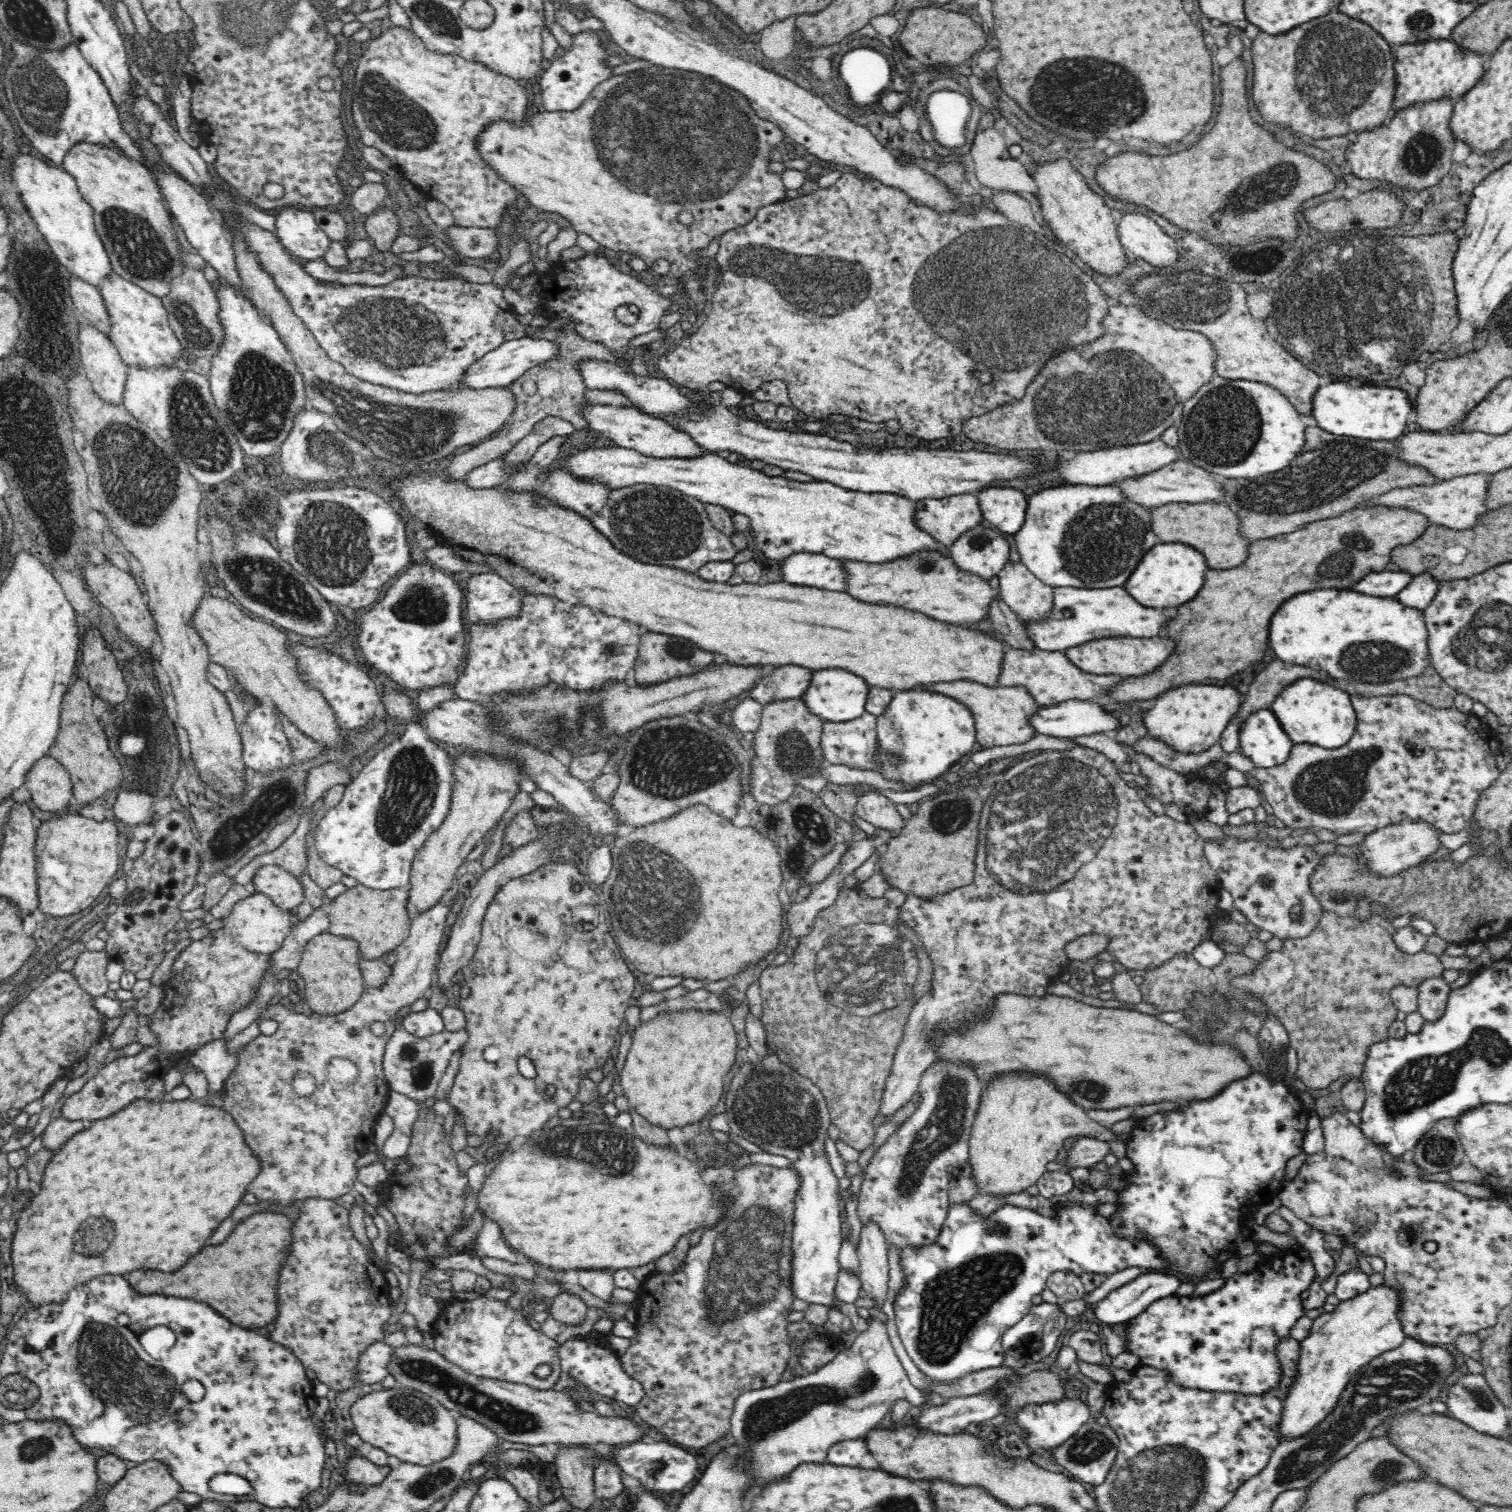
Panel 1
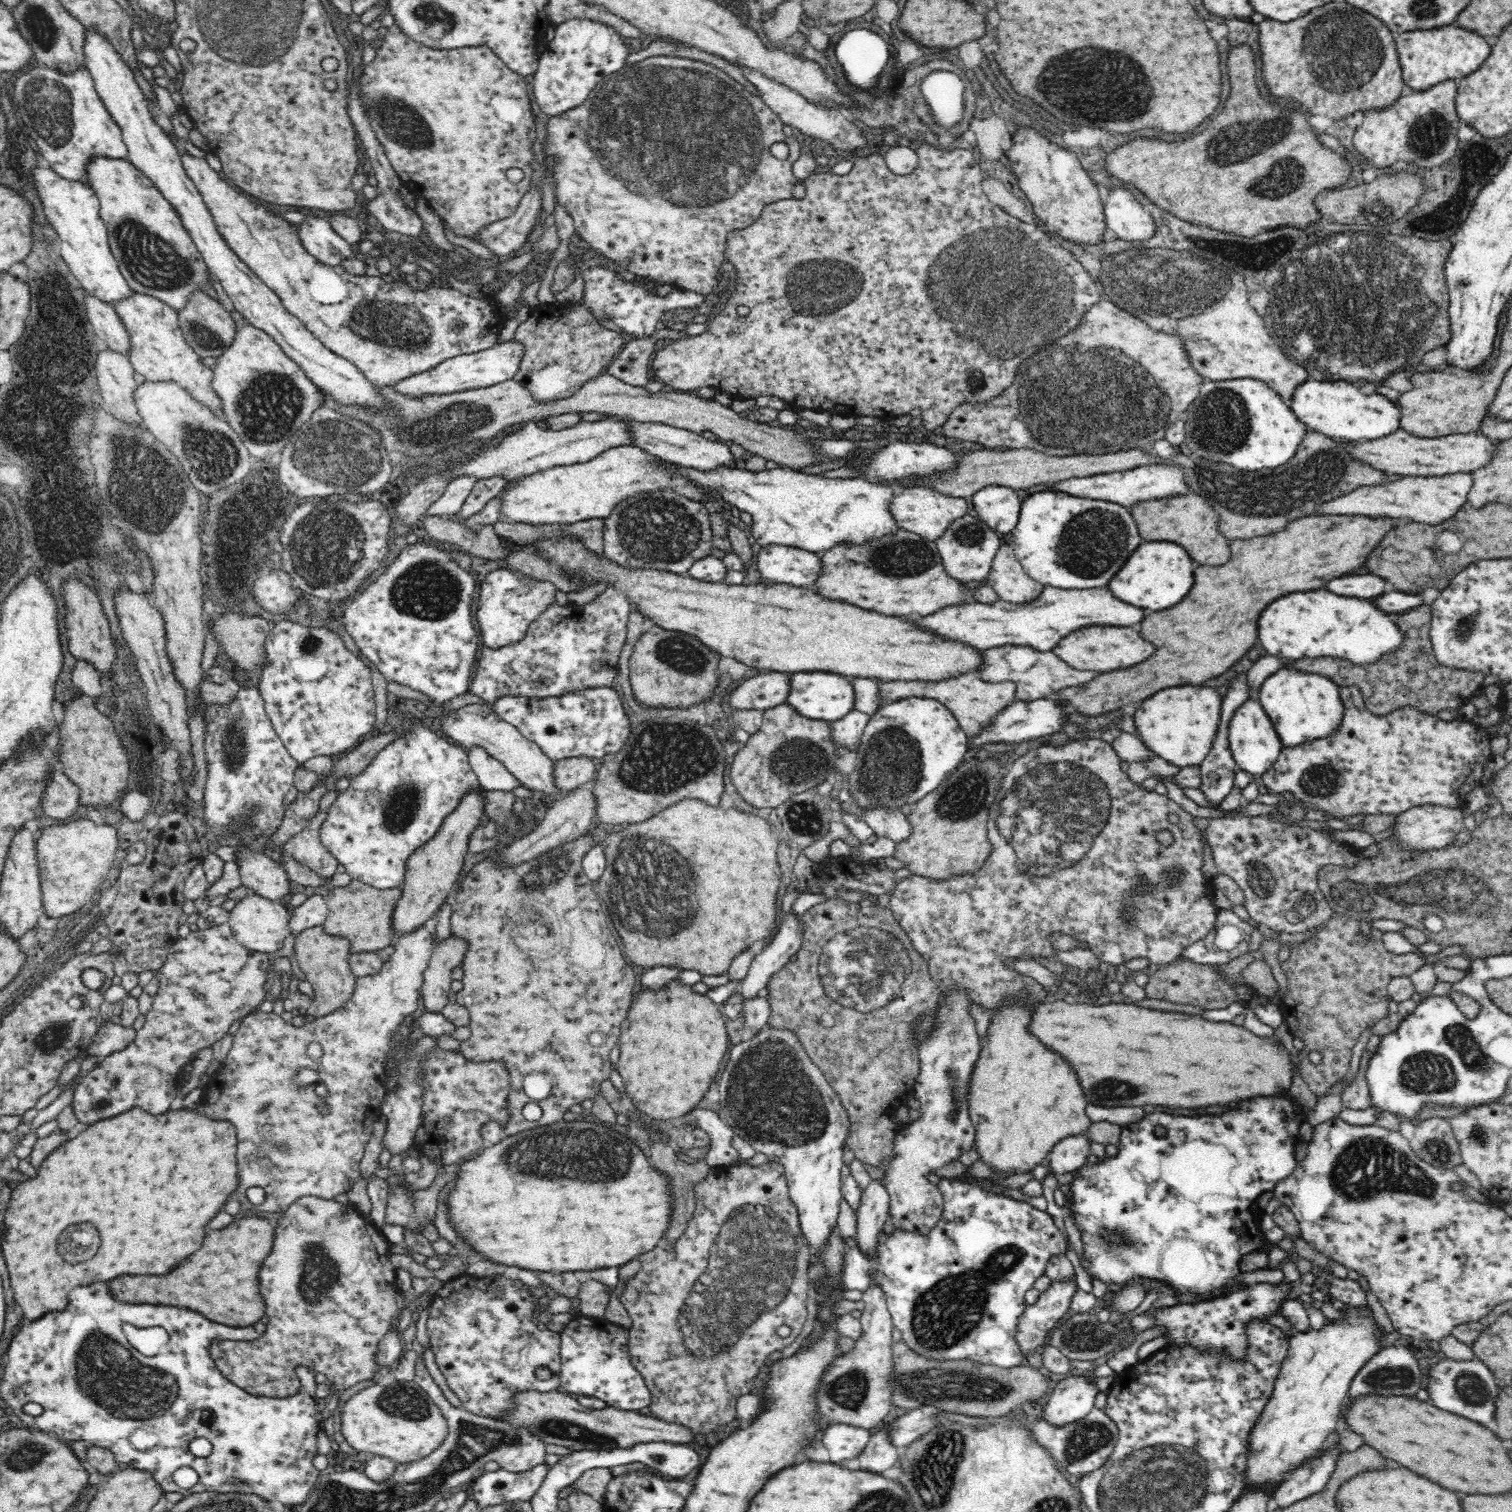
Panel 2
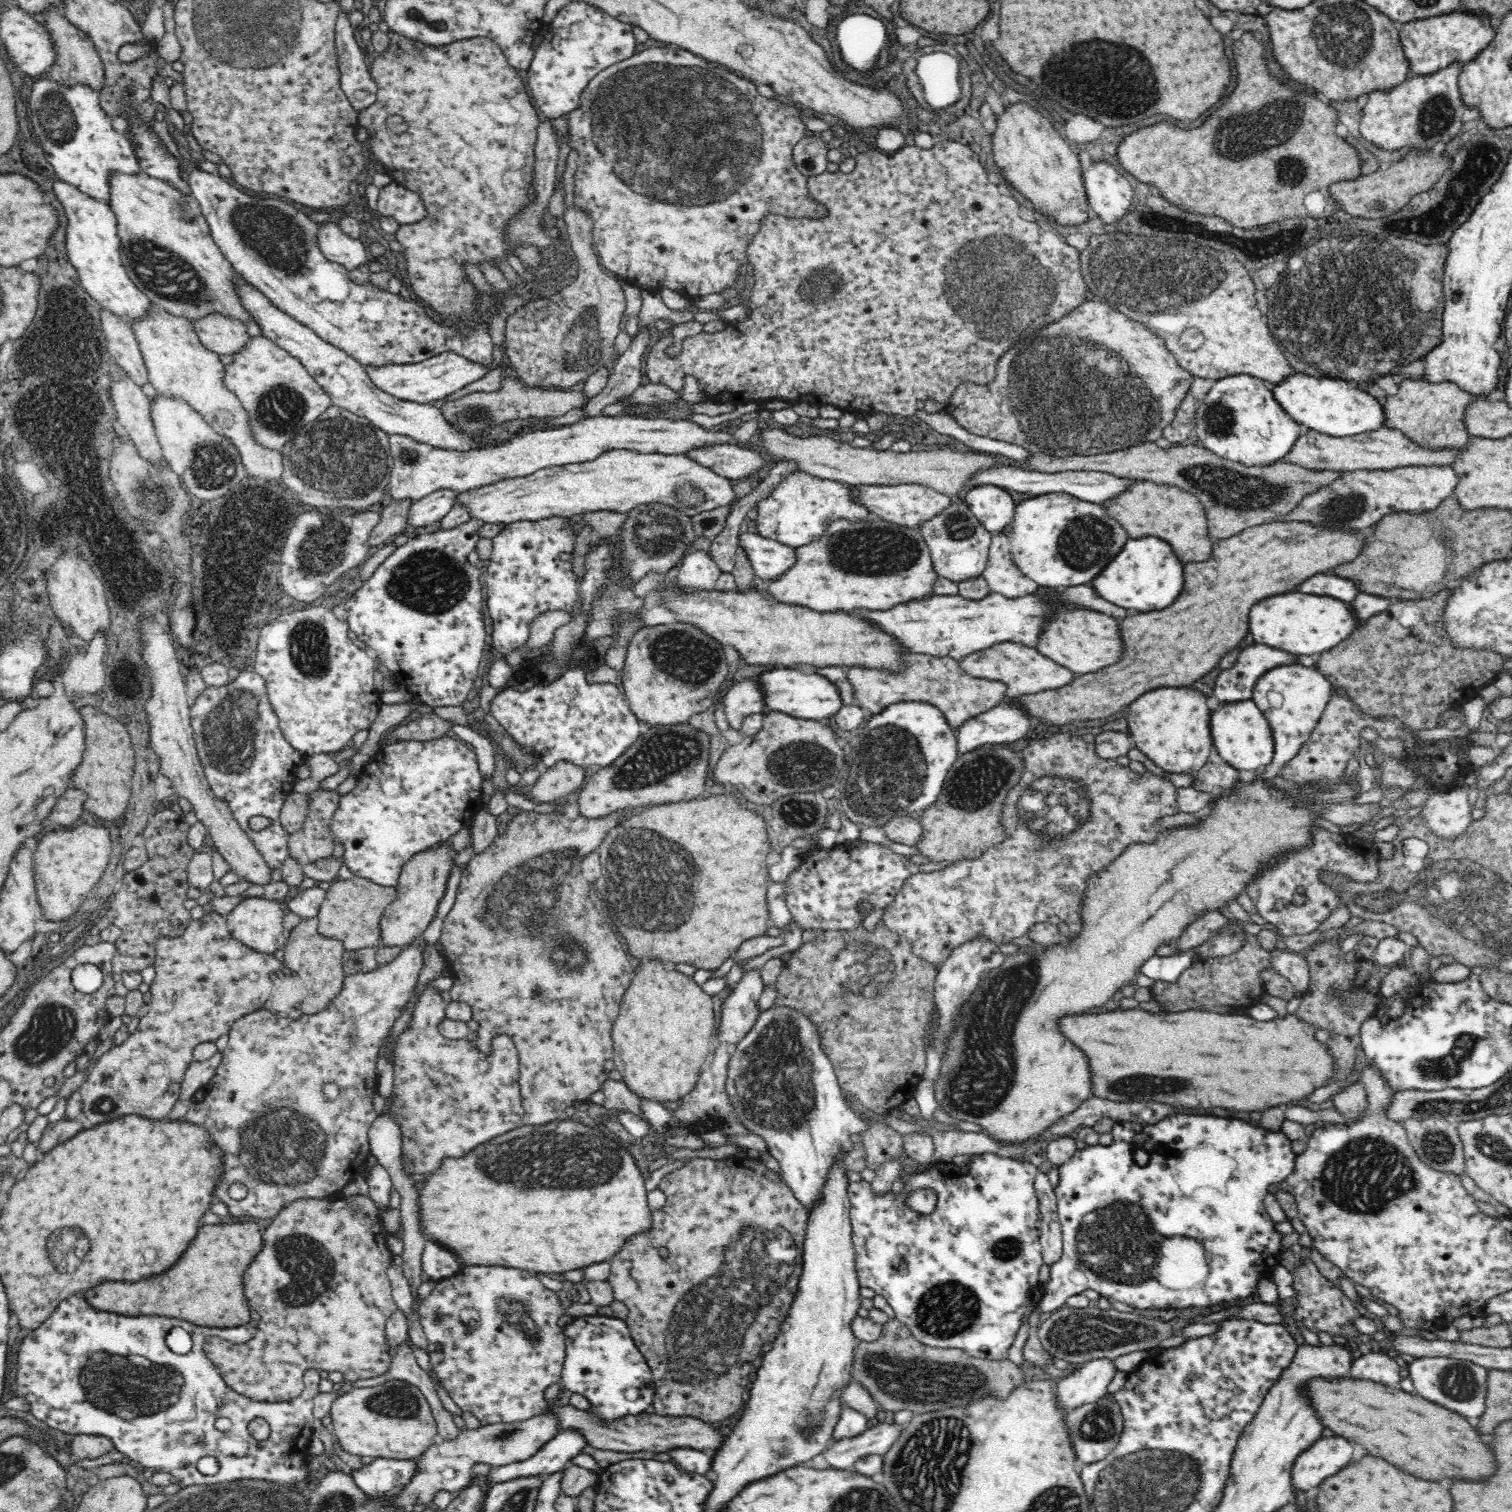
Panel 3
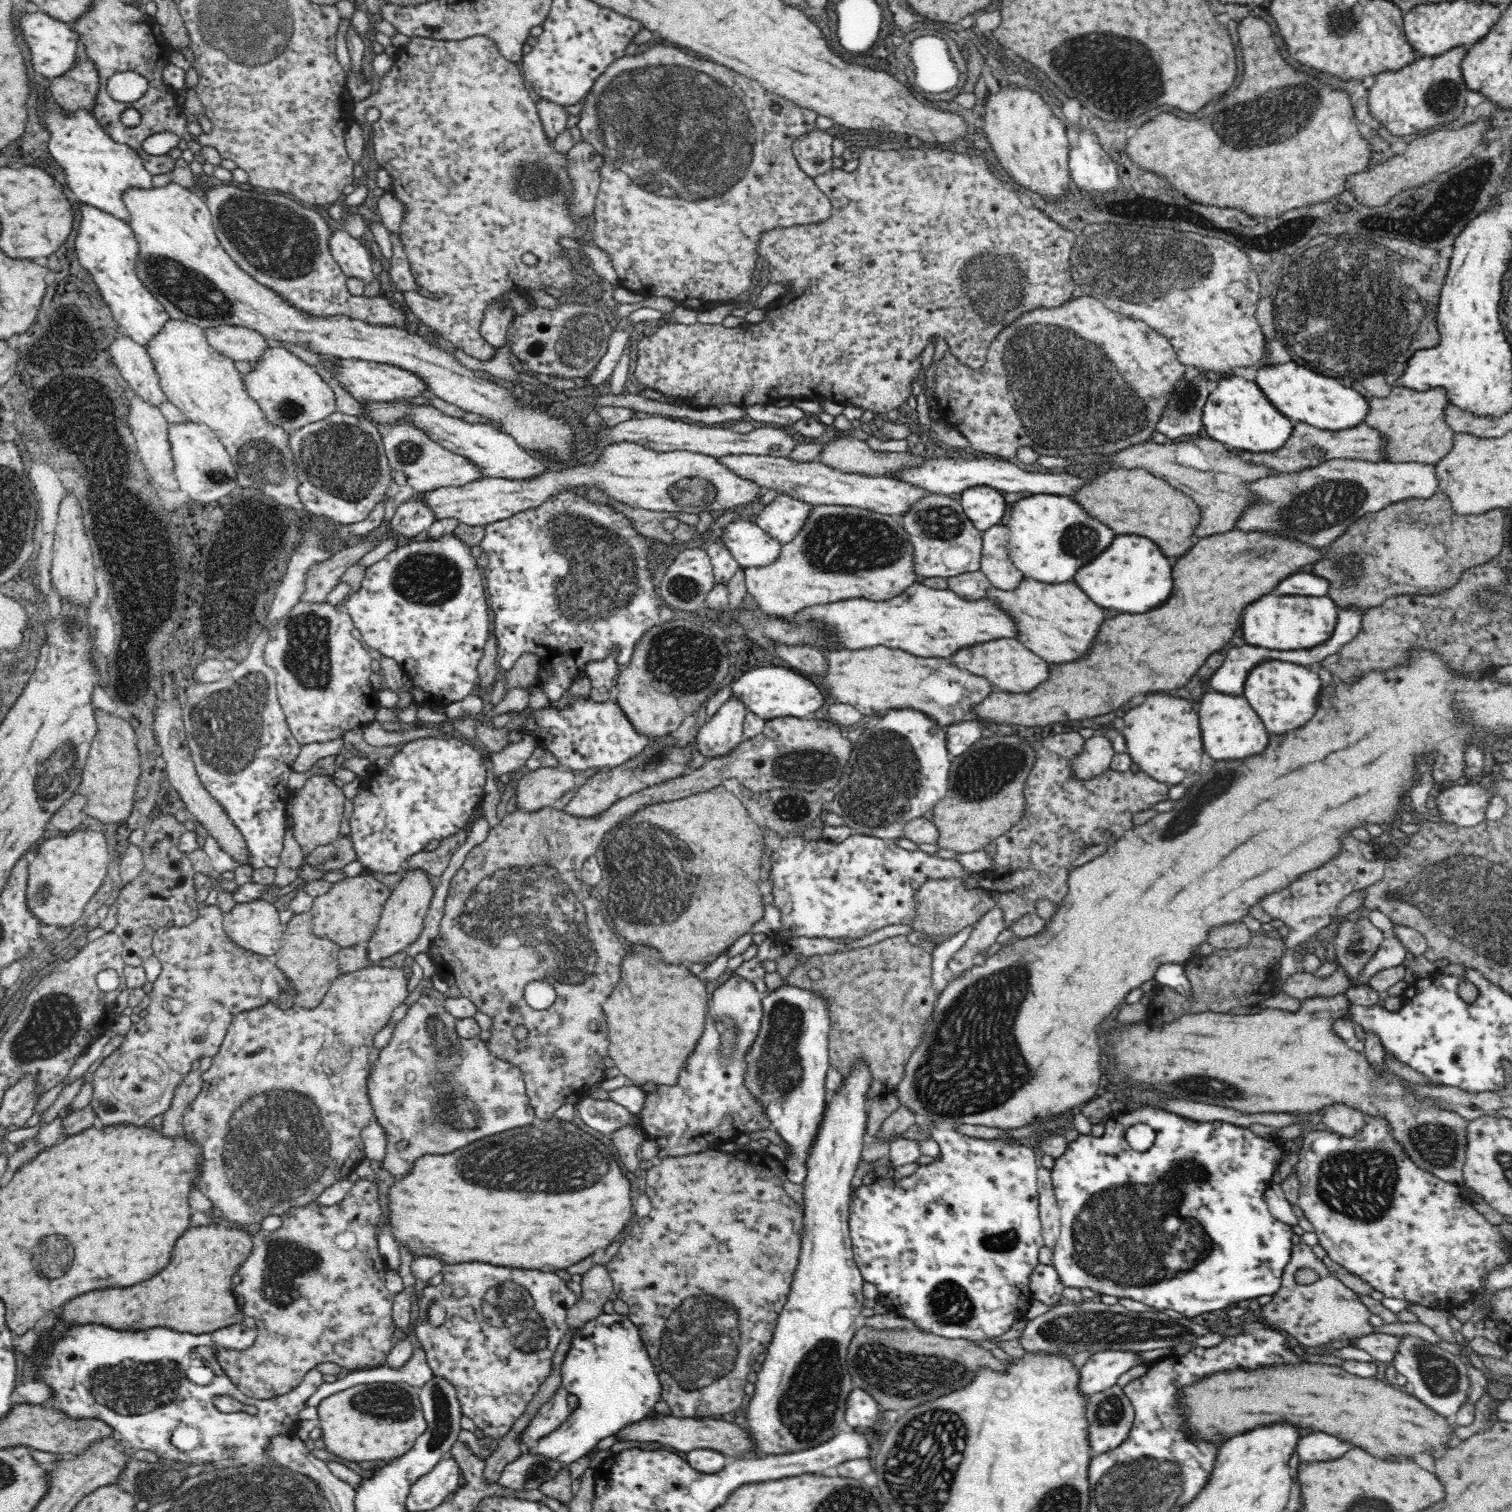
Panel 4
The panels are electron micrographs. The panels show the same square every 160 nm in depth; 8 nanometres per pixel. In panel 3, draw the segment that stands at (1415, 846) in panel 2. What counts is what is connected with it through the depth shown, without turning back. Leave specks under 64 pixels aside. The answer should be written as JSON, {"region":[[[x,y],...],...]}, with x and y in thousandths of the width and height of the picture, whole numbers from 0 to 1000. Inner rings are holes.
{"region":[[[968,519],[948,524],[941,532],[939,539],[953,554],[964,554],[974,545],[974,534],[971,528],[971,521]]]}

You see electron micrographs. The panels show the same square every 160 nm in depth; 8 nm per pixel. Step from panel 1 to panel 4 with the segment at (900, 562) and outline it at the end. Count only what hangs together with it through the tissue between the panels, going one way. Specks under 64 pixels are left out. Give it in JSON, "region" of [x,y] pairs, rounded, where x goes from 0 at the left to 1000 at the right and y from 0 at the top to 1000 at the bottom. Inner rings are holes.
{"region":[[[538,335],[526,354],[524,354],[522,358],[517,359],[515,368],[509,373],[490,374],[489,376],[495,393],[500,396],[500,399],[503,401],[504,406],[511,409],[519,409],[530,403],[532,401],[552,398],[560,394],[586,397],[597,392],[597,389],[606,386],[604,379],[604,362],[597,351],[596,343],[592,341],[582,340],[565,335]]]}

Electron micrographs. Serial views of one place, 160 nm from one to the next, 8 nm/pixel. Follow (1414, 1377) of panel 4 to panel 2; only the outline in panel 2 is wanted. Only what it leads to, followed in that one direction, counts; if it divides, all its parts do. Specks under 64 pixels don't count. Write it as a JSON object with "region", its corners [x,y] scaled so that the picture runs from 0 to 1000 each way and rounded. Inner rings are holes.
{"region":[[[955,898],[948,903],[942,903],[943,915],[942,918],[946,923],[946,928],[954,933],[961,934],[968,938],[981,942],[983,945],[988,946],[988,935],[989,923],[991,917],[987,907],[979,899],[962,899]]]}

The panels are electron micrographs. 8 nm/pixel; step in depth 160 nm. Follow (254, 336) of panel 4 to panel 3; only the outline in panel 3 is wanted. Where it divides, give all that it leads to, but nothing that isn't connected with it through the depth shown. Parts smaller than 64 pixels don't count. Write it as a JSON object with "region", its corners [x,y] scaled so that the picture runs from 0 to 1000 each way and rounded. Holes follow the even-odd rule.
{"region":[[[139,208],[127,214],[134,228],[140,233],[155,235],[165,228],[166,222],[163,220],[163,215],[158,212]]]}

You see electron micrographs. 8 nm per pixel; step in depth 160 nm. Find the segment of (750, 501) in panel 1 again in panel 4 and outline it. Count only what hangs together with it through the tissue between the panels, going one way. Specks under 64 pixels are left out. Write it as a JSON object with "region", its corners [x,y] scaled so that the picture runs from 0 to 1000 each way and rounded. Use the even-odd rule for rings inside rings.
{"region":[[[517,326],[501,338],[500,347],[515,359],[522,358],[536,336],[536,333]]]}

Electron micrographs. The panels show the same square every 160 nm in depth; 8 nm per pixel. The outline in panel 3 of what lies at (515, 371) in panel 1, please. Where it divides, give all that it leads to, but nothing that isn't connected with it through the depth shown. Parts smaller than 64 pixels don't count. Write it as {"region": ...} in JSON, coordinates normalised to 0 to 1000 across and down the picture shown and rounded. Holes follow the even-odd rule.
{"region":[[[292,233],[288,235],[285,235],[277,240],[271,241],[243,241],[240,241],[243,250],[248,256],[255,261],[261,262],[265,265],[271,266],[280,267],[291,267],[292,264],[296,261],[307,257],[310,254],[319,250],[328,243],[328,239],[326,243],[321,243],[318,241],[312,239],[302,233]]]}

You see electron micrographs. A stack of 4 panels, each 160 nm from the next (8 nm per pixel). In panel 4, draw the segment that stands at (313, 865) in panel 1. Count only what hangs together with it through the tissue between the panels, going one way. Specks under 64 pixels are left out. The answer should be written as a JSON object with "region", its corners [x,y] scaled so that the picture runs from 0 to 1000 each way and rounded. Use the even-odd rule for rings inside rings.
{"region":[[[216,512],[205,513],[200,522],[193,525],[191,530],[191,537],[194,544],[192,548],[202,566],[204,566],[210,560],[219,558],[224,554],[228,529],[226,521],[224,521],[220,514]]]}

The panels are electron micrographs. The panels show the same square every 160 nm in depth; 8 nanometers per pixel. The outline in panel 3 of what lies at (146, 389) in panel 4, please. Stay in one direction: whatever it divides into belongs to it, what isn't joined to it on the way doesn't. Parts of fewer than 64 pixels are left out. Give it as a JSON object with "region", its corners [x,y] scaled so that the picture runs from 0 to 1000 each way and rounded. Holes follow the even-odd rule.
{"region":[[[68,204],[67,218],[70,224],[70,233],[79,241],[83,249],[92,256],[98,254],[98,244],[89,218],[81,210]]]}

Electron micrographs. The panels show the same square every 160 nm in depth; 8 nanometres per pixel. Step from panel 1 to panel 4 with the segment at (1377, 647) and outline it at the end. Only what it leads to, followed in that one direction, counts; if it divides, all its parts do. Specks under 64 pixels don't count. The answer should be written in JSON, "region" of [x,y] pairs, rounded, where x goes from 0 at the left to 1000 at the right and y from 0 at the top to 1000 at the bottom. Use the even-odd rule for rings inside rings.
{"region":[[[836,394],[823,402],[821,423],[837,430],[861,430],[876,425],[884,413],[884,401],[877,394]]]}

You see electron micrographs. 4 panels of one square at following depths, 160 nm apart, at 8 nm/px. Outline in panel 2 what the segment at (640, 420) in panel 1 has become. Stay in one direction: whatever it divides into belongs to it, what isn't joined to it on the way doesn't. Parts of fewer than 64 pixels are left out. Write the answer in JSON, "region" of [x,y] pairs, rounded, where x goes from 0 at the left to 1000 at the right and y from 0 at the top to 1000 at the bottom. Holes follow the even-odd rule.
{"region":[[[417,278],[418,280],[419,290],[421,294],[430,300],[437,304],[445,306],[449,308],[458,310],[463,312],[472,312],[475,310],[485,310],[489,308],[489,303],[487,303],[483,298],[483,293],[478,291],[468,291],[463,286],[446,283],[440,280],[422,280]]]}

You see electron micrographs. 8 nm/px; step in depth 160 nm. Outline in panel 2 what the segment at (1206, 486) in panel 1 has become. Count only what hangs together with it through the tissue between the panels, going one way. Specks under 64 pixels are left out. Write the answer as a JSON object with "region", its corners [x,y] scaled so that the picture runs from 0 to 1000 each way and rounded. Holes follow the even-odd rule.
{"region":[[[754,308],[747,312],[738,312],[738,313],[725,313],[725,315],[717,315],[717,316],[712,315],[712,316],[700,317],[697,320],[693,320],[693,323],[696,325],[703,325],[706,328],[712,328],[712,329],[737,332],[741,335],[747,335],[753,331],[776,329],[787,325],[784,321],[782,312],[776,308]]]}

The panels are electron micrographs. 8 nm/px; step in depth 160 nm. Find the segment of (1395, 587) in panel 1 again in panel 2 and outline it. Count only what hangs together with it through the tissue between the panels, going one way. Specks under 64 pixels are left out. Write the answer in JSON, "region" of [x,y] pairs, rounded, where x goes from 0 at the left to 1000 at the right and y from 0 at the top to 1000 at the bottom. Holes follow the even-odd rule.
{"region":[[[888,381],[888,382],[882,382],[878,384],[876,388],[876,390],[882,392],[885,394],[898,394],[898,396],[907,396],[916,392],[919,388],[914,385],[910,381]]]}

